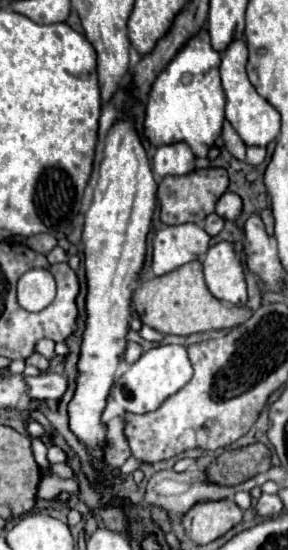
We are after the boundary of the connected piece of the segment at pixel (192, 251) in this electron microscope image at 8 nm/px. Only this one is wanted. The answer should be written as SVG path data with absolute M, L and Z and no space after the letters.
M180 224L166 226L154 234L154 254L152 270L154 276L172 272L192 260L206 254L210 246L210 236L200 224Z

